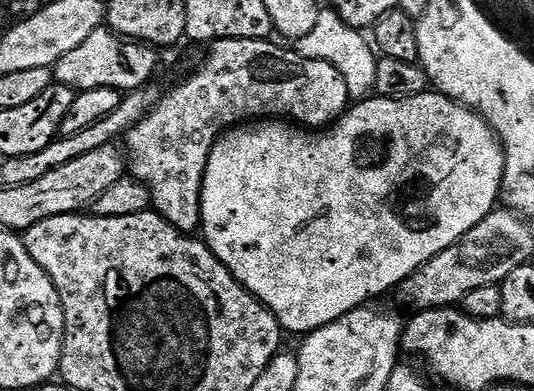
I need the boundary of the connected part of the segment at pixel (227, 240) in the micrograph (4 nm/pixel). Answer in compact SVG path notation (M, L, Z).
M427 91L416 95L412 99L400 99L399 101L377 95L371 96L369 99L359 100L353 107L347 108L346 112L333 125L319 128L317 131L311 131L306 127L299 127L297 124L291 123L286 119L262 119L257 123L243 123L237 127L225 130L219 136L217 143L212 147L212 151L208 155L208 163L206 164L204 179L202 180L202 223L200 233L208 248L216 255L216 259L220 259L220 263L224 263L224 267L228 267L228 271L232 276L253 297L262 302L274 314L274 317L278 320L278 324L282 326L287 334L298 333L297 335L305 335L314 332L315 329L324 327L328 323L332 323L336 319L340 319L345 313L351 313L353 309L363 308L367 303L373 302L370 301L373 297L378 297L381 293L388 292L389 289L397 290L402 282L406 278L411 277L424 263L428 263L433 257L440 255L440 251L452 247L452 243L456 243L468 231L472 231L472 227L476 227L476 223L483 221L499 204L500 194L502 193L505 158L501 141L494 134L494 130L491 129L490 124L478 112L466 108L465 105L459 105L457 101L453 101L452 98L446 97L437 91Z

